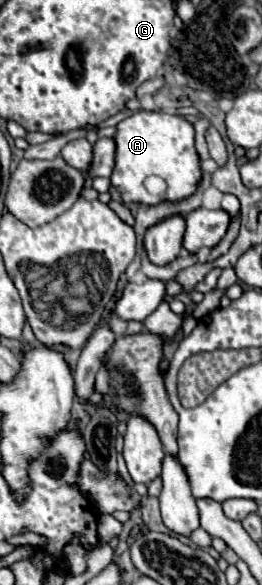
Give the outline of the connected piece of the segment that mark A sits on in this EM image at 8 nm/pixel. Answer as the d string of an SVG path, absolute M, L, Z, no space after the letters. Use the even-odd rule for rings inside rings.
M139 109L127 119L117 123L115 131L115 169L111 185L121 193L123 203L157 205L163 199L179 201L193 195L201 179L201 161L193 145L193 125L181 115L169 115L163 111ZM157 175L167 183L165 195L151 195L145 189L145 179Z

